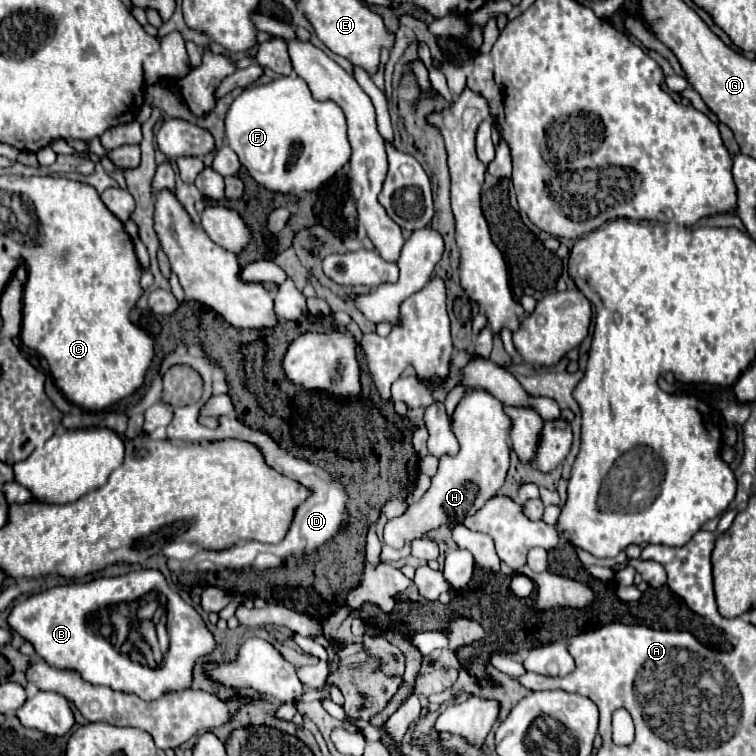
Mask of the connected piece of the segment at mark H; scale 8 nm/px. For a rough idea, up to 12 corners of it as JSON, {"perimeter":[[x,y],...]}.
{"perimeter":[[484,390],[464,394],[432,486],[384,528],[396,550],[462,522],[506,480],[512,422]]}

